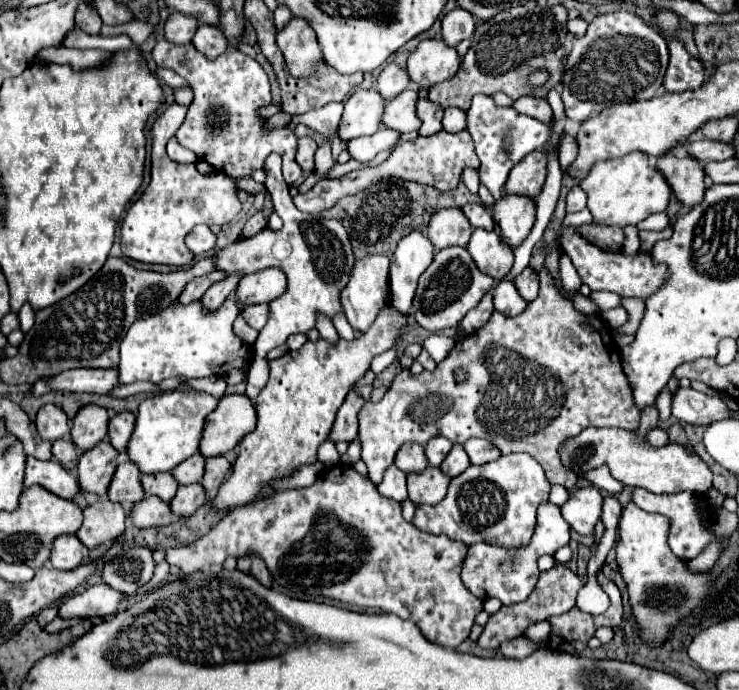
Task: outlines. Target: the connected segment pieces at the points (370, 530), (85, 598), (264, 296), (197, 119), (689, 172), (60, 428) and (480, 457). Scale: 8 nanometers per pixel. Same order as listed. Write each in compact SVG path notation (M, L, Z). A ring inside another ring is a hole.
M338 463L328 471L324 469L312 487L278 491L256 499L256 503L234 507L208 535L192 545L168 547L166 561L188 575L206 569L208 563L224 563L230 555L242 557L248 553L258 553L266 561L270 573L280 573L290 579L292 585L302 587L304 583L308 595L324 595L360 607L376 607L394 613L400 619L410 619L420 627L426 639L448 649L454 649L468 639L474 619L482 611L482 601L460 581L460 563L468 553L468 545L416 529L402 517L398 501L382 497L368 477L344 463Z
M104 583L92 585L82 593L66 599L58 607L58 617L72 619L72 617L110 617L118 611L122 595L110 589Z
M264 269L252 275L244 275L234 291L236 303L270 303L272 299L280 297L286 289L286 277L280 269Z
M166 39L156 43L156 47L152 49L152 57L158 67L168 67L176 71L180 77L184 77L194 93L186 121L178 129L178 143L182 147L190 147L190 151L196 153L198 159L212 163L218 171L232 177L240 203L246 203L250 197L248 191L240 189L240 179L250 177L256 169L263 169L264 161L270 153L278 153L282 157L282 175L288 185L300 179L302 169L294 159L296 135L288 127L268 129L266 121L262 121L262 117L258 115L260 107L271 104L272 96L268 75L252 57L230 47L216 61L208 61L190 43L172 45ZM210 109L216 111L212 119ZM218 121L220 127L216 127Z
M672 153L658 157L656 169L668 181L672 195L684 207L696 207L704 199L704 169L690 157L676 159Z
M56 405L40 407L38 417L36 417L36 427L38 427L38 435L50 443L58 441L58 439L68 439L68 435L70 435L68 417Z
M468 439L464 443L464 449L472 465L484 465L500 457L500 451L488 439Z

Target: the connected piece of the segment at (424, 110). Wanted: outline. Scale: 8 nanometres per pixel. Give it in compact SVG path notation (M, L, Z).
M418 99L416 103L416 115L422 121L422 127L418 129L418 133L422 137L428 137L432 133L442 131L442 107L432 103L430 99Z

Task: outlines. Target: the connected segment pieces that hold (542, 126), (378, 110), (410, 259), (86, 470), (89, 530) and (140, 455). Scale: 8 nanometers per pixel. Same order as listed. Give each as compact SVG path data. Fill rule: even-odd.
M478 93L472 97L472 105L466 111L468 115L468 131L476 143L476 153L480 159L480 179L490 189L492 197L498 201L504 195L504 183L508 179L510 169L522 161L528 153L542 149L552 133L552 123L536 121L534 117L516 113L514 107L498 107L490 95Z
M356 89L344 103L338 137L348 143L362 135L374 135L380 129L384 107L384 99L374 89Z
M418 231L410 233L398 243L394 263L388 275L388 285L390 285L390 305L402 315L410 313L418 279L432 263L432 257L434 247L430 245L428 237L424 237Z
M108 441L98 443L90 451L80 455L78 463L78 485L86 493L104 495L116 469L118 451Z
M98 501L84 509L84 523L76 535L88 549L94 549L122 535L124 519L126 519L126 511L120 503Z
M166 391L162 395L148 397L138 407L136 427L128 441L126 455L140 473L160 473L160 471L172 471L178 463L188 459L198 451L198 437L202 435L204 419L208 413L214 411L218 405L218 399L200 393L200 391Z

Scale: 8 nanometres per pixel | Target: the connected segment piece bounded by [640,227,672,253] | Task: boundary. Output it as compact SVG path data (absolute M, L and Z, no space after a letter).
M672 227L664 229L664 231L640 231L640 251L642 253L650 253L652 251L652 245L656 241L668 239L670 235L672 235Z

